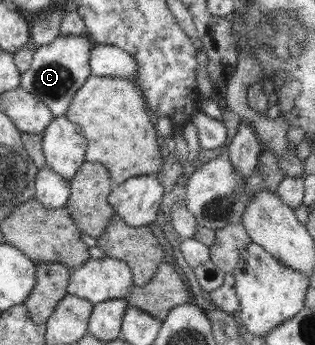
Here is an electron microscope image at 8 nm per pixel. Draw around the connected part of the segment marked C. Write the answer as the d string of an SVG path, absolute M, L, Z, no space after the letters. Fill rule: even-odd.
M61 33L46 45L34 46L29 72L22 74L20 87L43 102L54 117L64 117L71 106L75 94L91 76L89 66L91 42L85 35L65 35Z

